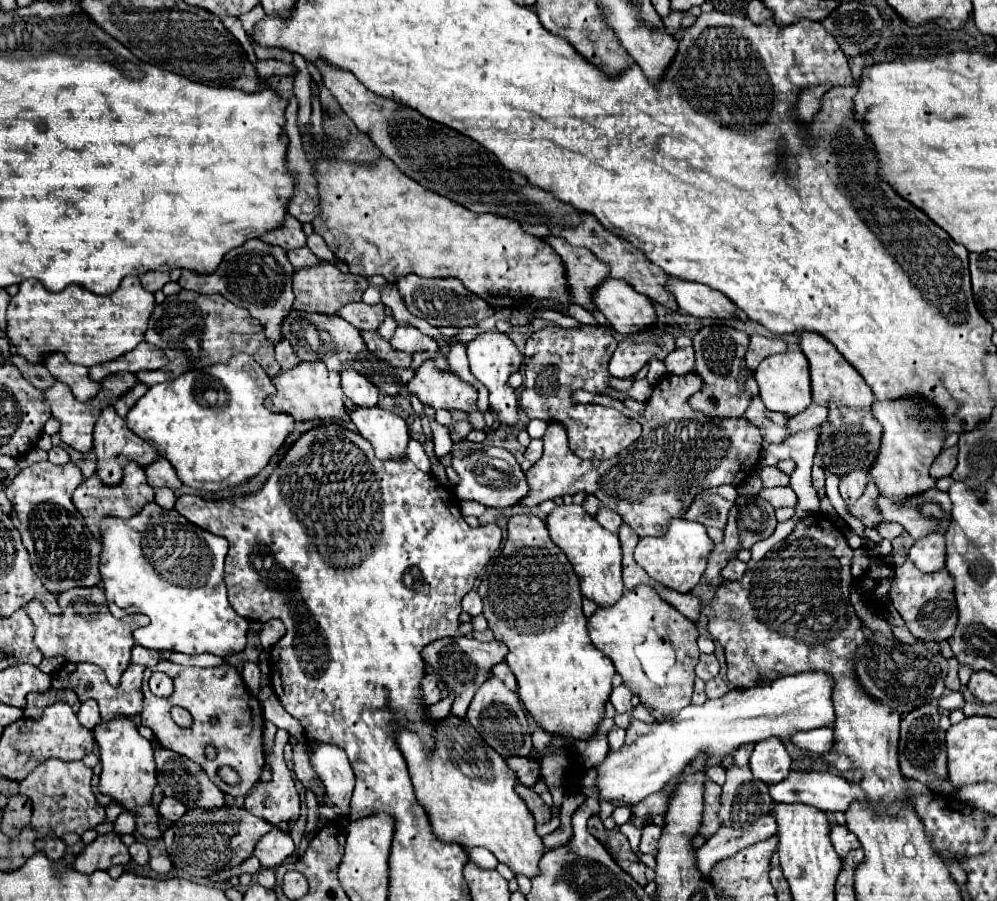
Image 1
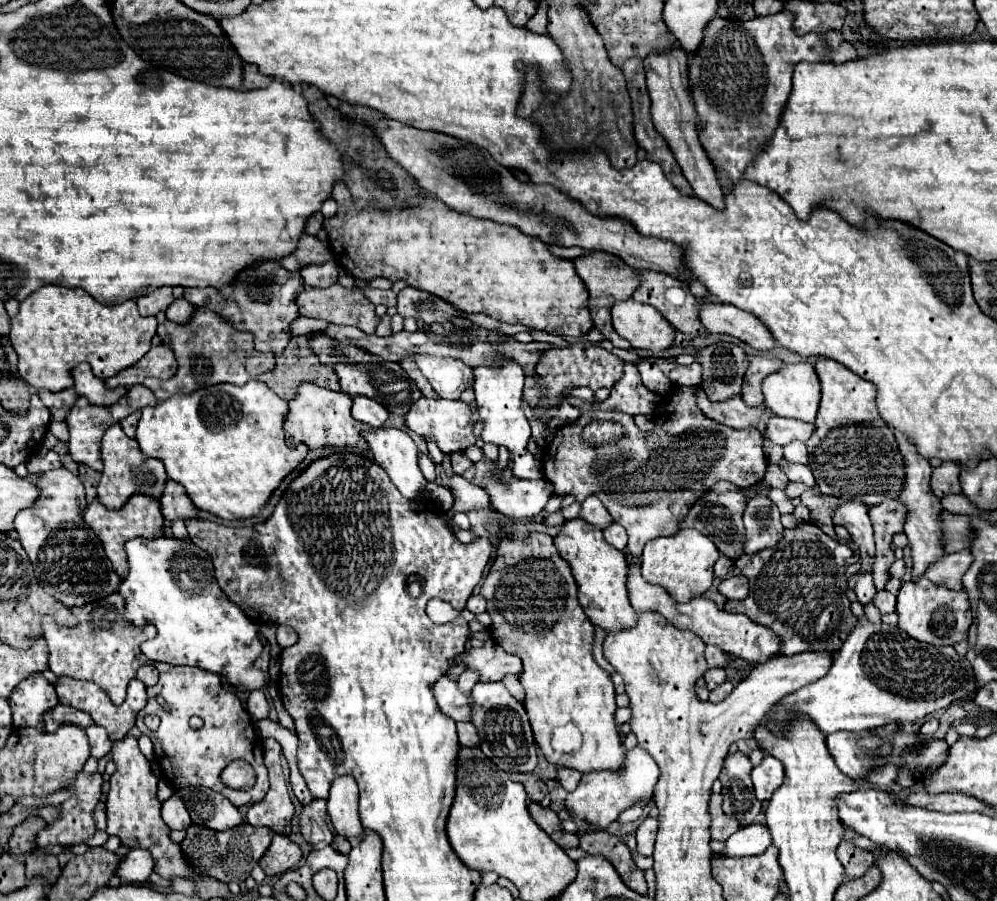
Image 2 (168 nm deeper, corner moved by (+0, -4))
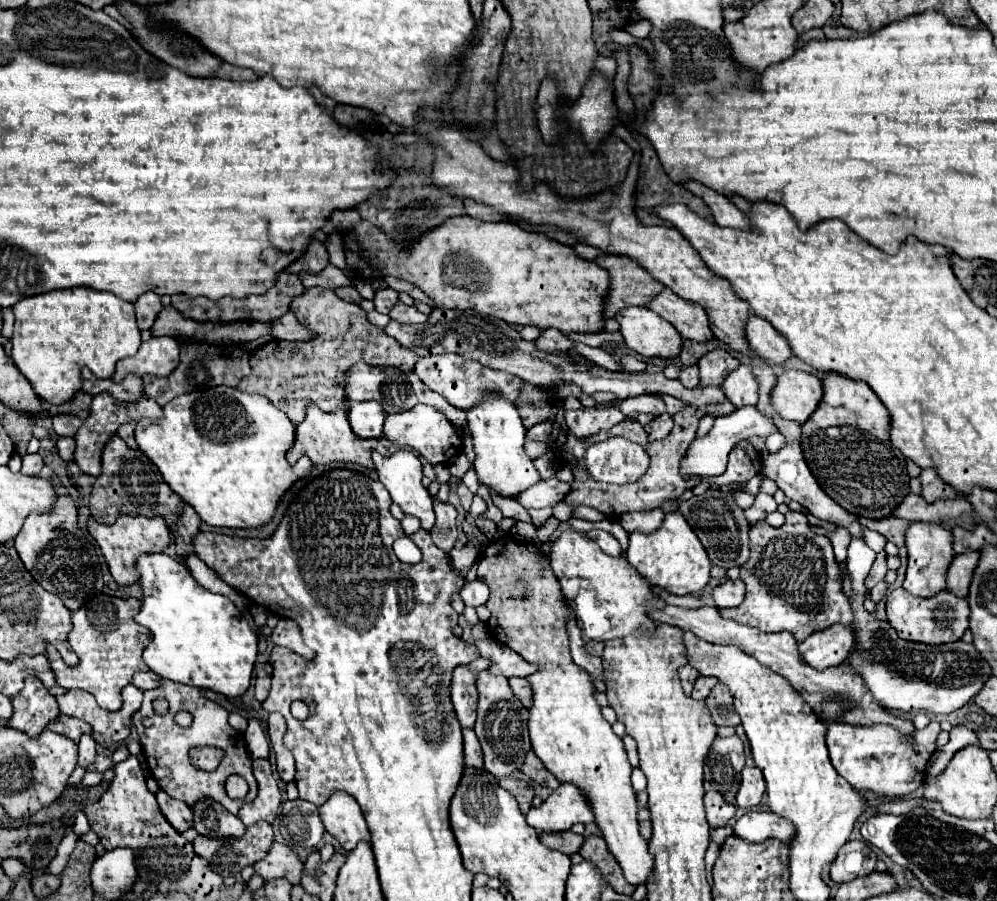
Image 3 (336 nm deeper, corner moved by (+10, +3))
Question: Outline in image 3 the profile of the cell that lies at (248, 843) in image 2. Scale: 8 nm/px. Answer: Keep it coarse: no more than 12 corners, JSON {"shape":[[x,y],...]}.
{"shape":[[268,822],[246,828],[242,838],[198,836],[194,850],[220,876],[236,876],[274,844]]}

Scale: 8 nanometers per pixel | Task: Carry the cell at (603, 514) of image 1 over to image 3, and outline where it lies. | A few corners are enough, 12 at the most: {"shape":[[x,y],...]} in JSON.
{"shape":[[592,530],[588,536],[610,556],[622,548],[612,534]]}

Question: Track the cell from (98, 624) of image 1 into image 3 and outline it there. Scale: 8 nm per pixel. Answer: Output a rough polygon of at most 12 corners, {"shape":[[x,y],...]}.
{"shape":[[100,594],[72,614],[66,666],[48,646],[56,680],[122,708],[122,688],[148,670],[142,602]]}

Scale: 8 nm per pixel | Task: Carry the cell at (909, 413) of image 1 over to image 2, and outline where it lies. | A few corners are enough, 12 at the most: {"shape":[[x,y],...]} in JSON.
{"shape":[[894,429],[904,459],[904,533],[914,577],[944,555],[932,465]]}

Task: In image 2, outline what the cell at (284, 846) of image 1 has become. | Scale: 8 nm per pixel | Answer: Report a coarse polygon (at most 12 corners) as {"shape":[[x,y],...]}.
{"shape":[[274,835],[258,863],[268,877],[294,867],[302,851]]}

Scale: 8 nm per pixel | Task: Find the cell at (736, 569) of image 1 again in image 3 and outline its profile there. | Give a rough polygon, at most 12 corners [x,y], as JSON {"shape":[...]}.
{"shape":[[742,580],[714,588],[718,608],[738,608],[744,600]]}

